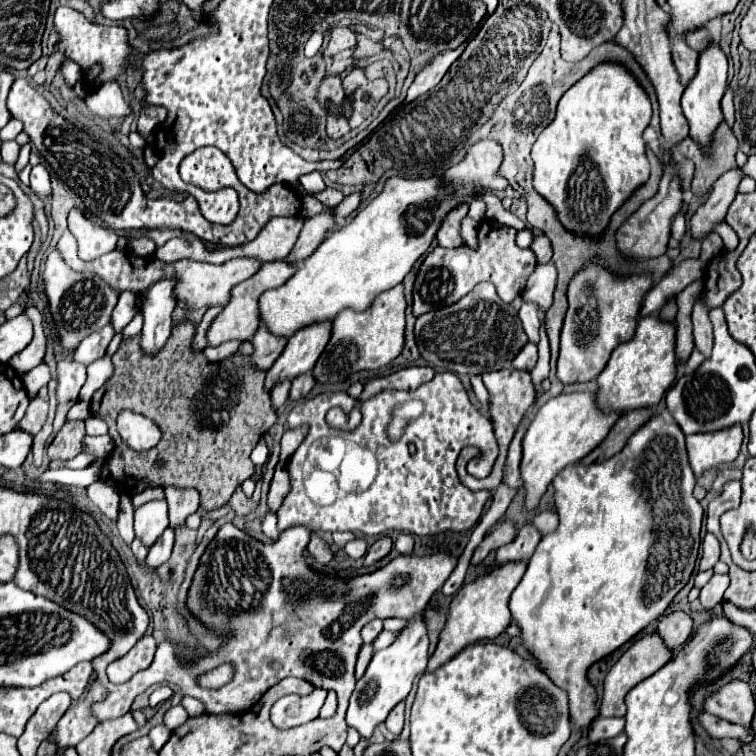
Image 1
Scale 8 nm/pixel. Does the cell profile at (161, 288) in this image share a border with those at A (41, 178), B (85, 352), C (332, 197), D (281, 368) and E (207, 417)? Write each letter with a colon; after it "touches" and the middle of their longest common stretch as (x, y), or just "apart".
A: apart
B: apart
C: apart
D: apart
E: touches (158, 350)

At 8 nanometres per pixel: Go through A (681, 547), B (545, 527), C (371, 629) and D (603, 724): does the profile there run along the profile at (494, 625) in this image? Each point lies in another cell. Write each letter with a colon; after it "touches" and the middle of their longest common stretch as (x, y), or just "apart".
A: touches (514, 589)
B: apart
C: apart
D: apart

